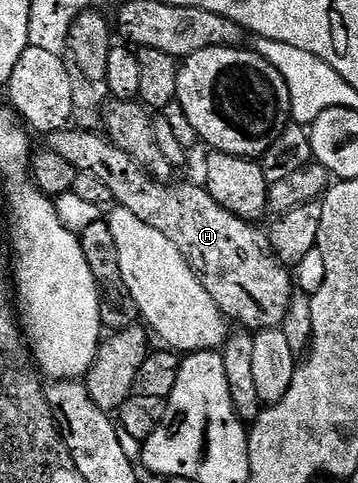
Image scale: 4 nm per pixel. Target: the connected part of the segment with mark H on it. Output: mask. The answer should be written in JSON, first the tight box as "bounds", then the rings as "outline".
{"bounds":[46,128,294,332],"outline":[[[79,128],[59,130],[47,135],[46,146],[69,161],[77,172],[102,180],[113,192],[115,205],[119,209],[134,212],[138,220],[146,220],[150,228],[158,228],[158,232],[162,232],[162,236],[166,236],[166,240],[170,240],[170,244],[174,244],[174,248],[186,256],[190,268],[194,268],[198,280],[202,280],[202,288],[214,296],[214,304],[218,304],[225,318],[233,323],[240,322],[236,324],[249,332],[283,327],[292,303],[294,274],[285,263],[278,261],[267,233],[263,229],[259,230],[261,227],[257,223],[242,220],[234,216],[234,212],[226,212],[226,208],[222,208],[222,204],[218,204],[218,200],[214,200],[214,196],[210,196],[203,185],[172,186],[168,182],[158,181],[103,133]]]}

